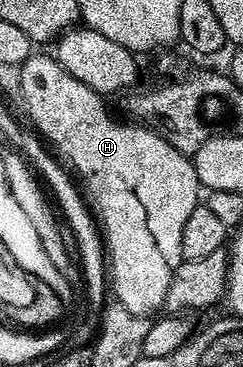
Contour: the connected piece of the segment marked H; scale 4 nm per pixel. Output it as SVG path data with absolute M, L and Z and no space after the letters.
M30 54L19 68L19 99L25 102L25 111L34 123L32 126L50 144L53 142L57 146L56 154L70 168L73 166L77 170L78 180L81 178L85 182L83 191L91 204L92 214L99 224L107 248L107 271L111 276L112 294L113 291L117 294L114 295L116 302L131 309L131 313L136 315L152 316L152 311L159 311L164 306L166 291L173 283L173 270L182 260L183 221L195 203L195 199L192 199L193 191L189 188L195 183L192 158L186 152L175 149L166 136L157 134L148 125L138 125L133 121L120 123L113 119L112 113L105 108L106 100L71 76L52 54Z

